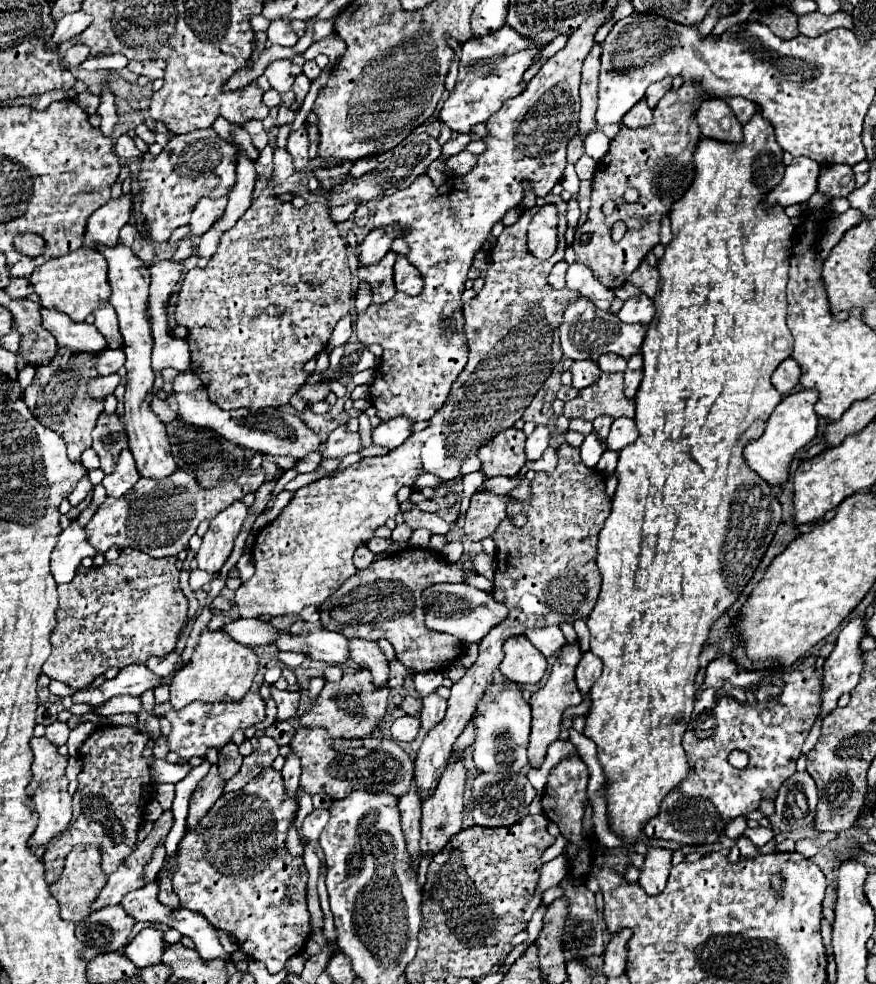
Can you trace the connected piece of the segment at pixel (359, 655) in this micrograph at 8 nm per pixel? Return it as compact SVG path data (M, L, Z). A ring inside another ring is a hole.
M349 638L349 658L367 668L373 674L373 680L377 686L387 684L389 680L389 664L377 642L361 640L361 638Z

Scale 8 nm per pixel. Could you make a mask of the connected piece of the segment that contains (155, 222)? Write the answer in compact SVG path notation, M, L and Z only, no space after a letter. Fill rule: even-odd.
M213 128L195 130L189 134L177 134L169 140L159 156L145 154L141 160L139 186L141 186L141 212L147 220L149 238L155 242L167 242L175 228L185 226L195 204L201 198L221 198L231 192L237 178L237 150L231 142L219 138ZM205 176L219 176L219 184L213 190L205 188Z

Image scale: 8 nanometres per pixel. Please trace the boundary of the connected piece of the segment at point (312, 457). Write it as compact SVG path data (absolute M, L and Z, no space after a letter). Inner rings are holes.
M312 452L311 454L308 454L302 460L299 460L295 464L294 469L301 474L313 472L319 466L321 461L322 461L322 457L320 453Z

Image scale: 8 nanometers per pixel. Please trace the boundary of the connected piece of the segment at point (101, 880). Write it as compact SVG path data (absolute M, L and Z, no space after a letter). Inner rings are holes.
M75 846L65 860L65 870L61 878L51 884L51 894L61 906L61 918L71 922L81 922L91 914L91 904L95 902L101 888L107 884L107 874L101 868L101 850L99 846Z

